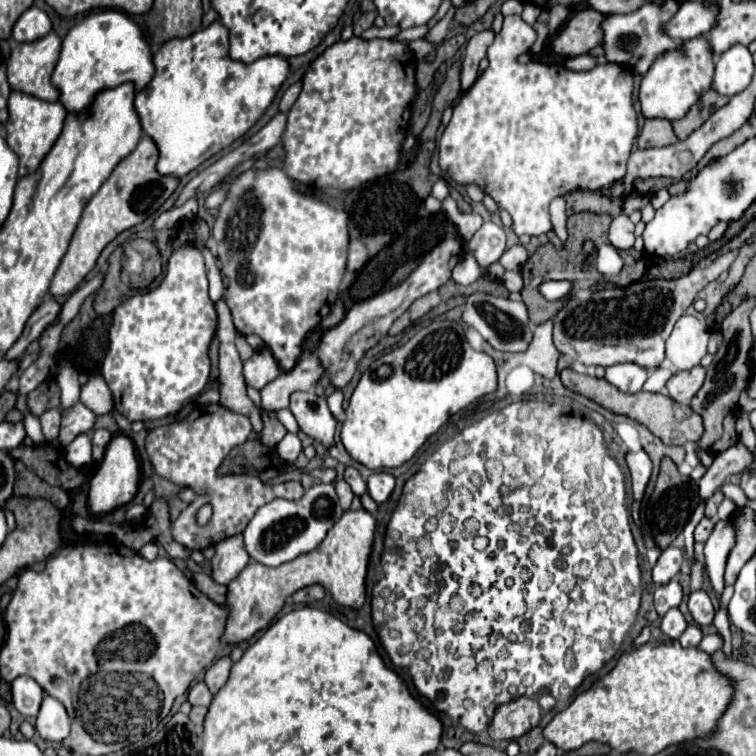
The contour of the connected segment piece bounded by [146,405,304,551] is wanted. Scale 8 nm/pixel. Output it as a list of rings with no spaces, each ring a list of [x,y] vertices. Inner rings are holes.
[[[202,405],[196,407],[186,419],[152,429],[146,437],[146,451],[154,465],[156,475],[172,481],[180,487],[190,487],[196,493],[196,499],[180,513],[180,517],[172,523],[172,537],[188,547],[188,549],[206,549],[216,545],[218,541],[242,533],[252,515],[264,503],[284,497],[284,499],[300,499],[304,489],[300,483],[280,483],[280,485],[266,485],[260,477],[248,473],[220,473],[222,461],[228,453],[242,445],[252,433],[252,427],[244,415],[236,415],[222,405]],[[210,503],[214,509],[212,519],[206,527],[198,527],[194,521],[196,511]]]

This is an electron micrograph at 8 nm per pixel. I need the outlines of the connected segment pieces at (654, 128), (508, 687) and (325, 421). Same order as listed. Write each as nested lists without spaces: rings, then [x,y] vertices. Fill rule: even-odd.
[[[646,119],[644,129],[638,135],[636,143],[638,143],[638,149],[650,149],[650,147],[666,147],[666,145],[678,143],[678,139],[668,119]]]
[[[520,401],[520,403],[510,403],[508,407],[500,409],[500,411],[494,411],[490,413],[488,417],[484,417],[482,421],[466,427],[464,431],[460,431],[456,437],[448,439],[446,443],[440,445],[440,449],[436,453],[432,453],[432,457],[420,467],[420,471],[410,477],[404,485],[404,491],[402,491],[402,497],[400,497],[400,503],[388,523],[388,531],[386,531],[386,537],[384,537],[384,553],[382,553],[382,571],[384,571],[384,577],[376,583],[374,591],[372,591],[372,619],[374,619],[374,627],[382,639],[382,645],[384,649],[388,651],[390,659],[394,665],[400,665],[400,667],[406,667],[414,679],[414,685],[416,689],[426,695],[434,705],[436,709],[448,713],[454,721],[458,721],[462,727],[466,727],[468,731],[472,733],[482,733],[488,723],[492,721],[492,715],[494,715],[494,709],[502,703],[508,703],[516,697],[522,697],[522,695],[538,695],[540,691],[550,691],[552,697],[558,701],[558,703],[566,703],[572,693],[576,691],[576,687],[582,683],[582,679],[588,675],[588,673],[596,673],[598,669],[602,669],[602,665],[614,657],[614,653],[620,649],[628,629],[632,627],[634,619],[636,619],[636,613],[640,609],[640,595],[642,595],[642,589],[640,589],[640,567],[638,567],[638,549],[636,549],[636,543],[634,543],[634,537],[630,533],[630,525],[628,525],[628,509],[626,509],[626,487],[624,487],[624,473],[622,469],[618,467],[618,463],[608,455],[606,451],[606,445],[604,445],[604,439],[602,439],[602,433],[600,429],[584,419],[578,411],[574,411],[572,407],[568,405],[560,405],[560,403],[544,403],[544,401]],[[476,537],[486,537],[488,539],[488,547],[484,551],[478,551],[474,549],[474,539]]]
[[[298,391],[290,397],[290,411],[294,413],[298,427],[308,437],[322,443],[326,449],[334,445],[334,433],[336,433],[336,417],[328,409],[326,397],[312,391]]]

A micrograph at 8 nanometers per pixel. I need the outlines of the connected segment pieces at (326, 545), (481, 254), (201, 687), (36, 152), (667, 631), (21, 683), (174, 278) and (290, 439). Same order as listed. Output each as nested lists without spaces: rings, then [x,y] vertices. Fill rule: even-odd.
[[[346,511],[334,527],[328,531],[326,539],[310,553],[296,557],[294,561],[282,563],[278,567],[266,567],[262,563],[248,563],[240,575],[228,583],[228,595],[224,607],[228,609],[228,621],[222,635],[222,643],[236,645],[252,639],[284,607],[284,601],[298,589],[314,583],[322,583],[334,601],[346,607],[360,609],[366,601],[366,573],[372,555],[376,519],[366,511]]]
[[[486,221],[468,241],[468,253],[478,261],[482,271],[486,271],[488,265],[496,263],[504,251],[506,251],[506,235],[504,229],[494,221]]]
[[[204,681],[192,685],[192,689],[188,691],[188,701],[190,701],[192,707],[196,707],[196,705],[208,707],[212,703],[212,695],[210,695],[210,691],[208,691],[208,687],[206,687]]]
[[[12,91],[10,101],[8,101],[8,111],[10,111],[10,117],[6,121],[6,131],[8,131],[6,143],[20,157],[20,173],[18,175],[26,177],[40,167],[40,163],[44,161],[44,157],[52,149],[52,145],[56,143],[68,113],[60,101],[48,103],[48,101],[32,97],[32,95],[18,93],[18,91]]]
[[[670,609],[662,621],[660,621],[660,629],[664,635],[668,635],[670,639],[678,639],[682,635],[682,631],[686,629],[686,619],[680,613],[680,609]]]
[[[18,677],[12,683],[12,703],[24,717],[36,717],[44,691],[32,677]]]
[[[192,245],[180,247],[180,249],[176,249],[172,253],[172,257],[168,261],[166,275],[164,275],[162,283],[156,289],[130,297],[120,307],[116,307],[116,311],[114,311],[114,321],[112,321],[112,327],[110,327],[110,349],[108,349],[108,355],[106,355],[104,363],[102,363],[102,375],[104,375],[106,383],[108,383],[108,387],[112,389],[112,395],[114,395],[114,401],[116,401],[116,411],[120,415],[124,415],[128,421],[152,421],[152,419],[162,419],[166,415],[178,413],[182,409],[182,405],[190,397],[200,395],[200,391],[204,391],[207,387],[208,379],[210,379],[210,355],[208,355],[208,347],[210,347],[210,341],[212,341],[214,333],[216,333],[216,309],[214,309],[214,303],[208,297],[208,279],[206,279],[206,269],[204,269],[204,257]]]
[[[286,433],[284,439],[276,445],[276,451],[278,451],[278,455],[280,455],[288,465],[292,465],[292,463],[296,461],[298,453],[302,451],[302,443],[300,443],[300,439],[298,439],[296,433]]]

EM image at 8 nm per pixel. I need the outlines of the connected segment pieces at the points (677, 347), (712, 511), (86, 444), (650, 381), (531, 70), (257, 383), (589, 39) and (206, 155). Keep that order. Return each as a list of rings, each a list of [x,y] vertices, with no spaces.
[[[683,315],[675,324],[670,339],[666,341],[666,359],[678,369],[696,367],[706,355],[708,329],[702,321]]]
[[[718,489],[718,491],[706,501],[706,517],[714,517],[714,515],[716,515],[716,509],[718,509],[718,505],[722,503],[722,499],[724,499],[724,493]]]
[[[78,435],[66,449],[66,459],[76,469],[84,469],[92,465],[92,441],[88,435]]]
[[[654,369],[654,371],[650,371],[650,375],[648,375],[642,389],[648,391],[648,393],[662,393],[672,375],[674,375],[672,369]]]
[[[520,15],[504,19],[500,33],[488,47],[488,69],[480,73],[476,83],[454,105],[454,115],[440,139],[440,167],[446,177],[462,185],[468,179],[476,179],[476,185],[510,213],[512,231],[518,237],[538,237],[552,231],[548,205],[556,195],[576,189],[600,189],[622,179],[638,133],[630,71],[614,63],[596,65],[582,73],[572,73],[564,65],[518,63],[518,55],[526,52],[536,39],[535,29],[524,23]]]
[[[258,349],[246,363],[244,363],[244,379],[248,387],[254,389],[264,389],[272,379],[276,379],[282,369],[278,365],[278,361],[274,359],[272,353],[268,353],[270,349]]]
[[[578,11],[562,33],[552,37],[552,49],[562,57],[576,57],[592,51],[600,45],[600,19],[604,19],[600,11]]]
[[[218,21],[186,39],[166,41],[154,53],[154,63],[156,63],[156,77],[152,77],[148,87],[136,95],[134,107],[136,113],[140,109],[138,117],[144,133],[158,147],[160,157],[156,171],[160,175],[172,175],[172,177],[188,175],[206,159],[210,159],[212,155],[216,155],[218,151],[240,139],[268,109],[288,73],[288,61],[280,55],[262,57],[250,65],[232,61],[228,57],[228,29]]]

